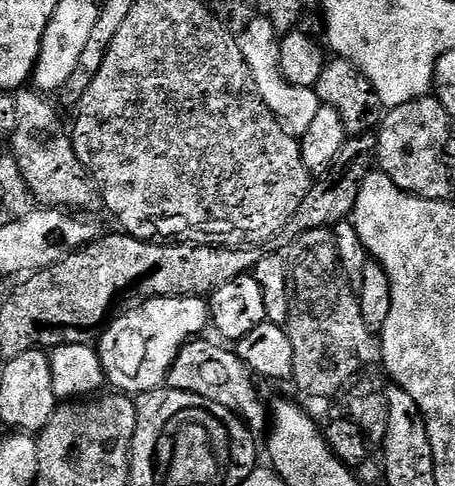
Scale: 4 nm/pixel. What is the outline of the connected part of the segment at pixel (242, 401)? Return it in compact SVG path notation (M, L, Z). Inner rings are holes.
M192 340L182 346L175 361L175 367L167 375L166 385L173 390L184 390L207 399L208 402L224 411L238 416L252 431L258 432L269 422L267 410L259 403L259 394L255 391L252 375L243 365L238 353L222 350L211 342Z

